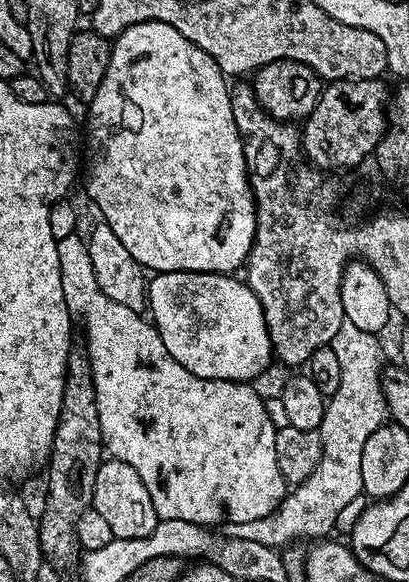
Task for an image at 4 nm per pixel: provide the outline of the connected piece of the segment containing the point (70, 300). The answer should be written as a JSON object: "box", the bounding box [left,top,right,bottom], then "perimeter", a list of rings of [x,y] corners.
{"box":[58,222,288,526],"perimeter":[[[105,222],[98,225],[90,232],[90,248],[81,240],[81,235],[75,234],[58,242],[60,254],[60,286],[64,286],[64,302],[68,306],[71,317],[82,319],[82,328],[86,331],[86,345],[84,351],[92,366],[92,382],[96,386],[96,410],[100,410],[100,434],[105,451],[113,459],[120,462],[128,462],[136,474],[140,474],[140,482],[148,486],[148,494],[152,494],[152,506],[156,506],[156,514],[159,520],[180,519],[181,521],[194,522],[207,526],[225,526],[236,522],[256,522],[256,518],[264,518],[272,514],[278,508],[278,504],[287,494],[288,485],[280,474],[280,466],[276,466],[276,434],[278,428],[266,409],[260,393],[254,389],[250,382],[236,380],[206,380],[203,376],[192,374],[168,354],[168,346],[160,338],[160,334],[154,329],[153,323],[145,315],[138,311],[145,309],[148,304],[148,272],[142,265],[128,254],[124,242],[112,234],[112,226]]]}

